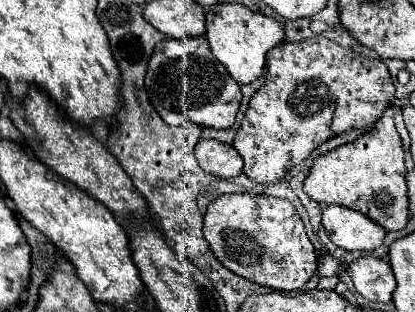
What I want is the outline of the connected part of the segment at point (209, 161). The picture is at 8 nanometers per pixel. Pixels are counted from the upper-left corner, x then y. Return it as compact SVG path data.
M200 139L196 145L198 165L222 179L232 179L242 173L242 157L232 145L216 139Z

